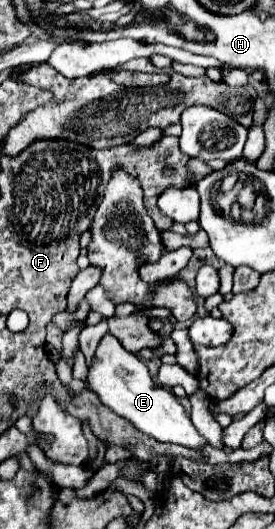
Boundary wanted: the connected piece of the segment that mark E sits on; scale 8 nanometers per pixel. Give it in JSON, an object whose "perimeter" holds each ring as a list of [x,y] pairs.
{"perimeter":[[[106,334],[100,340],[92,364],[88,366],[86,386],[88,390],[96,392],[100,402],[108,406],[114,414],[126,418],[140,432],[156,438],[158,442],[174,442],[188,448],[206,446],[206,440],[196,432],[176,396],[152,382],[146,364],[140,362],[132,352],[128,352],[112,334]]]}

